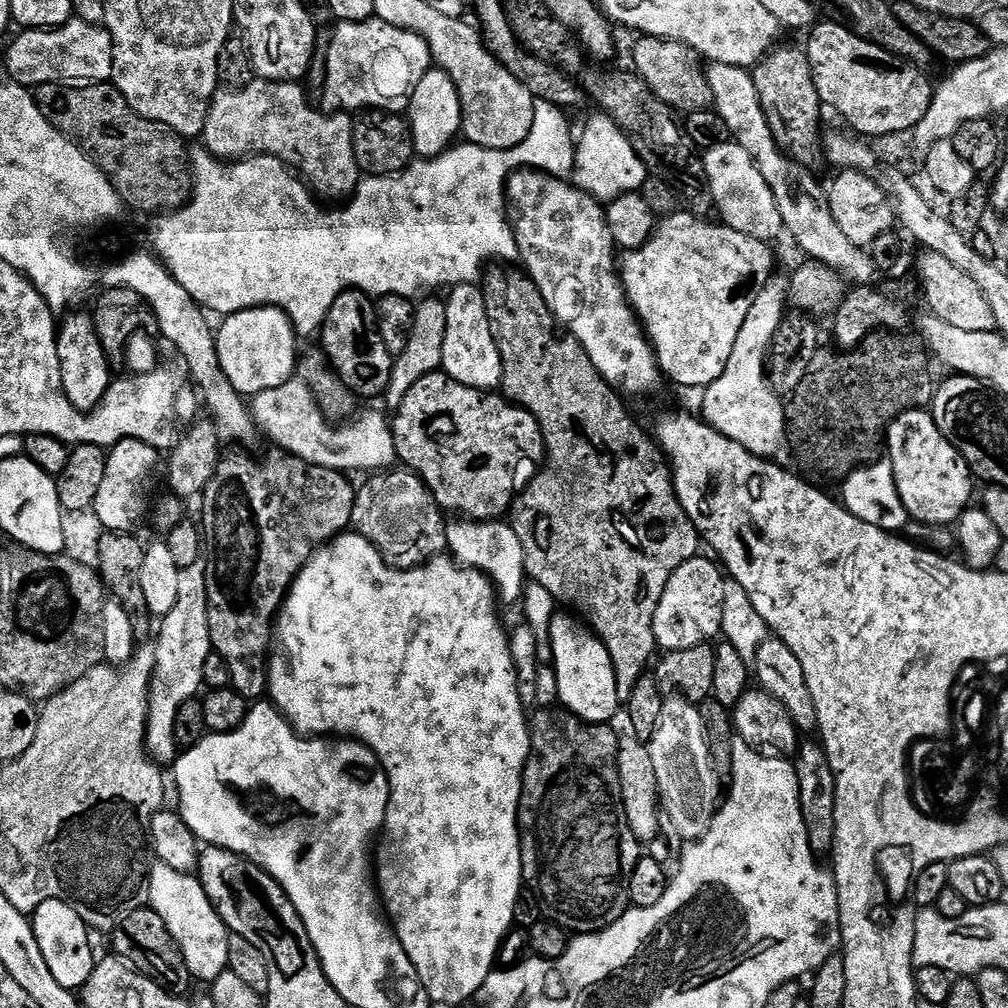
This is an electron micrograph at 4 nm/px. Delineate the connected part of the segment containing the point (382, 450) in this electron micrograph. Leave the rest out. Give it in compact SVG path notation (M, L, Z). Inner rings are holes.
M299 378L287 380L282 386L274 386L274 390L262 390L250 400L250 415L255 427L259 431L261 428L276 443L273 445L277 449L302 458L311 464L333 468L335 472L345 474L353 474L352 472L372 474L377 470L391 469L397 463L394 434L389 417L387 415L384 417L380 412L363 412L361 411L351 422L344 422L337 426L324 415L312 391Z

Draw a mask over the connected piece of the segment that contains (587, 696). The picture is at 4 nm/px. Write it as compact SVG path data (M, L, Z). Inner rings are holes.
M560 610L550 622L550 646L550 666L558 678L559 703L571 715L591 724L615 721L616 711L619 708L621 711L622 701L618 698L618 682L614 682L614 662L596 633L575 615Z

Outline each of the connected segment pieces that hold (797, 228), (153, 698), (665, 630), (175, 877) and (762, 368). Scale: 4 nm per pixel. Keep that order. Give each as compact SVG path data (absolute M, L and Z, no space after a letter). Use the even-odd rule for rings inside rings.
M713 63L707 65L706 71L712 91L714 110L722 118L722 122L726 122L726 126L730 126L733 141L740 144L742 150L746 150L746 154L750 154L750 158L754 158L754 166L758 166L762 178L766 178L766 186L770 186L770 190L774 194L774 202L778 202L778 214L782 214L784 232L787 235L792 235L793 242L808 255L805 257L809 261L824 264L827 268L831 268L833 272L839 272L845 281L851 282L853 285L871 285L875 281L872 279L878 276L878 269L871 255L865 249L854 246L854 242L850 242L850 238L846 238L846 234L842 234L842 229L838 227L838 222L834 220L834 215L831 213L825 185L822 186L816 181L815 175L817 173L811 168L805 168L804 165L796 163L788 153L778 146L778 142L770 130L770 122L762 110L758 90L754 90L754 78L751 71L738 66Z
M205 559L181 569L178 580L178 600L169 614L161 619L154 642L156 650L155 672L152 675L148 694L147 734L144 739L148 755L161 766L175 763L180 749L174 738L175 719L178 711L188 700L195 699L203 689L203 667L212 653L210 642L208 595L206 594Z
M697 558L678 566L670 582L666 582L666 590L662 590L662 598L658 602L658 610L654 610L652 625L656 643L664 652L690 650L690 646L707 644L721 635L726 576L711 559L709 560Z
M159 862L153 863L150 870L148 904L156 911L158 918L166 922L166 930L170 930L174 942L178 942L193 981L213 982L228 970L228 927L222 922L206 890L195 875L179 872Z
M776 274L765 288L760 289L754 298L754 306L750 306L750 314L746 314L746 322L742 322L742 330L738 330L726 370L722 370L719 378L702 392L704 423L718 430L718 434L738 442L738 446L746 446L750 454L765 458L775 457L772 455L786 440L786 404L768 381L768 351L778 326L786 319L784 304L786 308L789 303L788 282L787 275Z

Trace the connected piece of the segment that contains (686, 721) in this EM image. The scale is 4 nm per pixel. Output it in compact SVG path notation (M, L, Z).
M683 698L665 699L658 726L651 740L647 741L647 746L650 758L654 758L654 775L658 777L661 809L670 814L675 829L686 842L701 840L716 817L722 800L722 788L720 792L721 777L714 771L712 757L708 755L708 739L704 736L704 723L699 707L693 701Z

